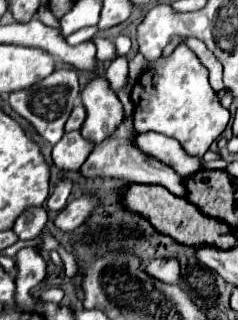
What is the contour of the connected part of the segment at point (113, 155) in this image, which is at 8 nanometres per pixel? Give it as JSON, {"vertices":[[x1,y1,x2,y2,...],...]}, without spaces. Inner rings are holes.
{"vertices":[[124,116,124,122,116,128,116,134,112,134,112,138,108,138,108,142,102,142,100,146,96,146,92,150,88,160,82,164,80,174,86,178,104,176,104,178,122,178,122,180,130,180,130,182,138,182,138,184,156,184,156,186,164,186,174,196,186,198,188,192,184,186,184,178,180,178,170,166,166,166,158,158,152,158,152,156,144,154,142,150,136,150,136,144,132,142,132,134,134,134,132,116]]}

